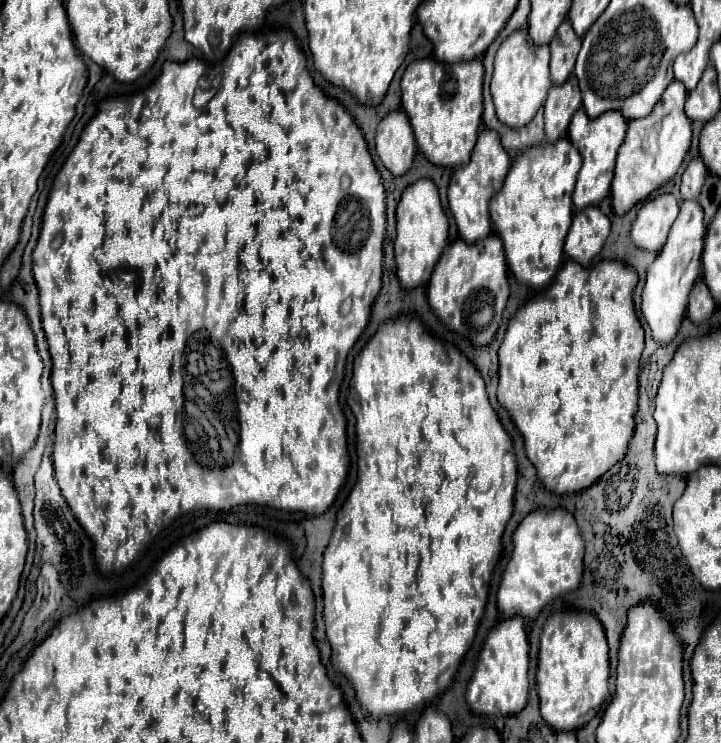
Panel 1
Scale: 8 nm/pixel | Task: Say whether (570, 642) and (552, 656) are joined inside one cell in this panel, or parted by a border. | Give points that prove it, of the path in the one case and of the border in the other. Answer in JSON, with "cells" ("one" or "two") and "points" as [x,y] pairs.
{"cells":"one","points":[[560,646]]}

